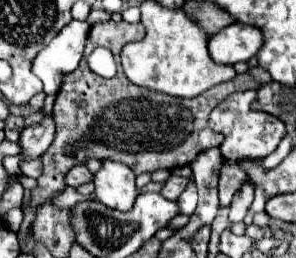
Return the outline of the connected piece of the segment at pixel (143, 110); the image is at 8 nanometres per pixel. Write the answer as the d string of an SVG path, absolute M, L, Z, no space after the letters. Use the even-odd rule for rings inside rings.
M99 22L91 26L85 56L79 64L79 68L63 78L63 84L57 92L55 106L53 106L53 118L55 118L55 140L47 148L47 152L41 156L43 162L43 174L37 180L37 188L31 192L31 210L25 212L25 220L19 230L19 238L25 236L27 230L31 230L31 222L35 218L35 208L43 202L51 202L51 196L65 188L65 174L75 164L83 164L89 158L111 158L115 162L127 164L135 174L141 172L155 172L159 168L175 168L191 164L203 150L217 148L223 142L223 136L213 132L207 124L209 112L225 100L231 92L243 92L243 90L257 90L261 84L271 82L273 78L263 68L249 68L245 74L237 74L235 80L217 84L211 90L195 96L195 98L175 98L161 92L153 92L141 86L131 84L121 70L119 52L127 42L141 40L145 36L143 24L127 24L127 22ZM97 46L111 48L113 58L117 62L117 74L115 78L103 78L95 72L91 72L87 58Z

